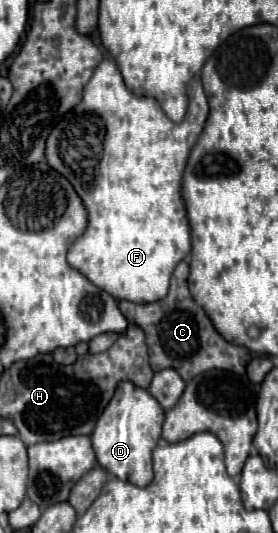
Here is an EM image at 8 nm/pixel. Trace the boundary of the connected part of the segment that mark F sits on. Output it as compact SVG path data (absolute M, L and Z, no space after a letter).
M105 59L97 65L91 81L85 85L83 89L83 99L77 107L73 107L69 113L65 113L65 117L51 129L49 137L47 137L47 145L45 145L45 157L47 157L47 163L59 171L77 191L77 195L81 197L87 213L89 213L89 219L87 219L87 229L85 233L75 239L75 243L71 245L69 253L67 253L67 263L77 269L79 273L83 273L93 285L101 287L103 291L107 291L113 299L117 301L131 301L131 303L155 303L159 299L163 299L167 295L167 289L169 289L169 277L173 273L173 269L177 267L179 261L185 259L185 255L189 255L191 251L191 237L189 237L189 223L187 223L187 215L185 215L185 207L183 207L183 201L181 201L181 175L183 175L183 169L185 169L185 163L187 163L187 157L189 157L189 151L191 147L195 145L203 125L205 125L205 119L209 115L209 105L207 105L207 97L203 93L203 87L201 87L201 79L199 75L195 75L191 81L189 81L189 111L183 119L183 123L173 123L165 113L163 109L157 105L155 99L151 97L137 97L133 95L125 83L123 83L123 77L115 65L113 59Z

